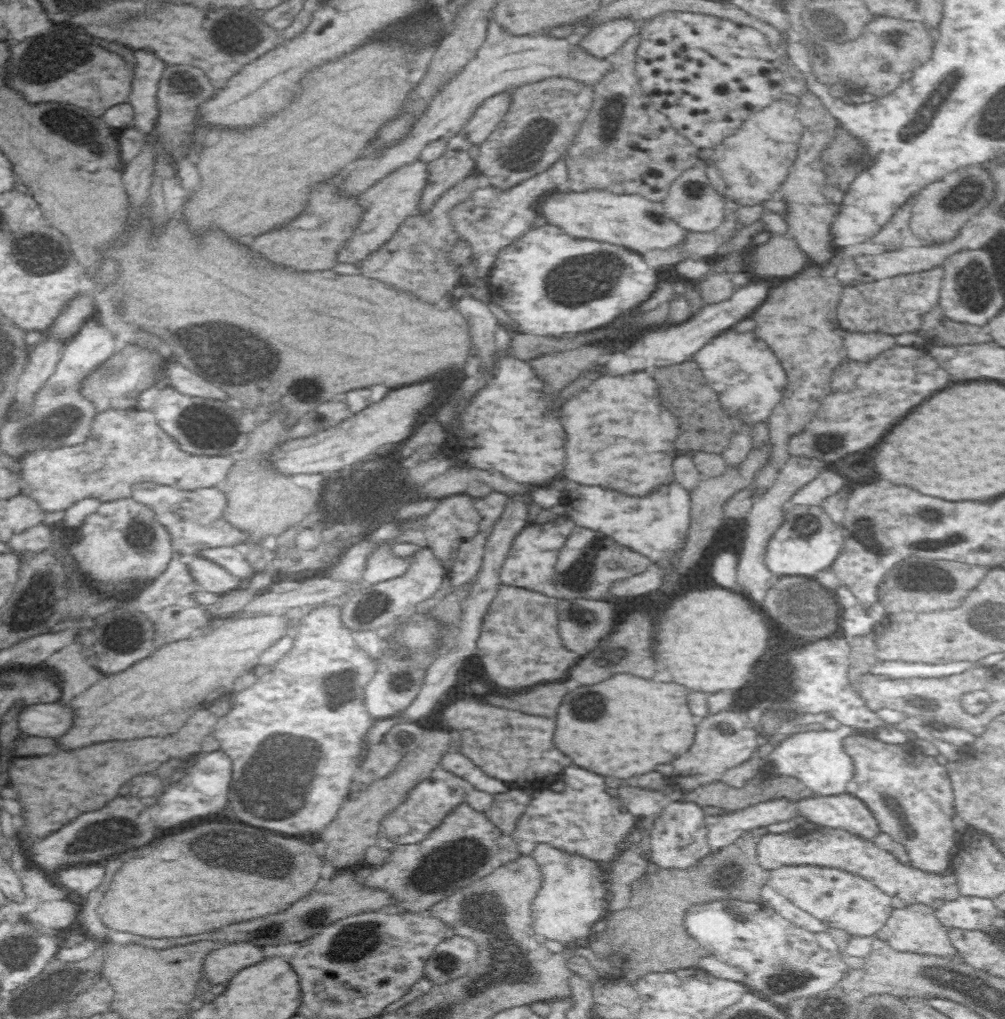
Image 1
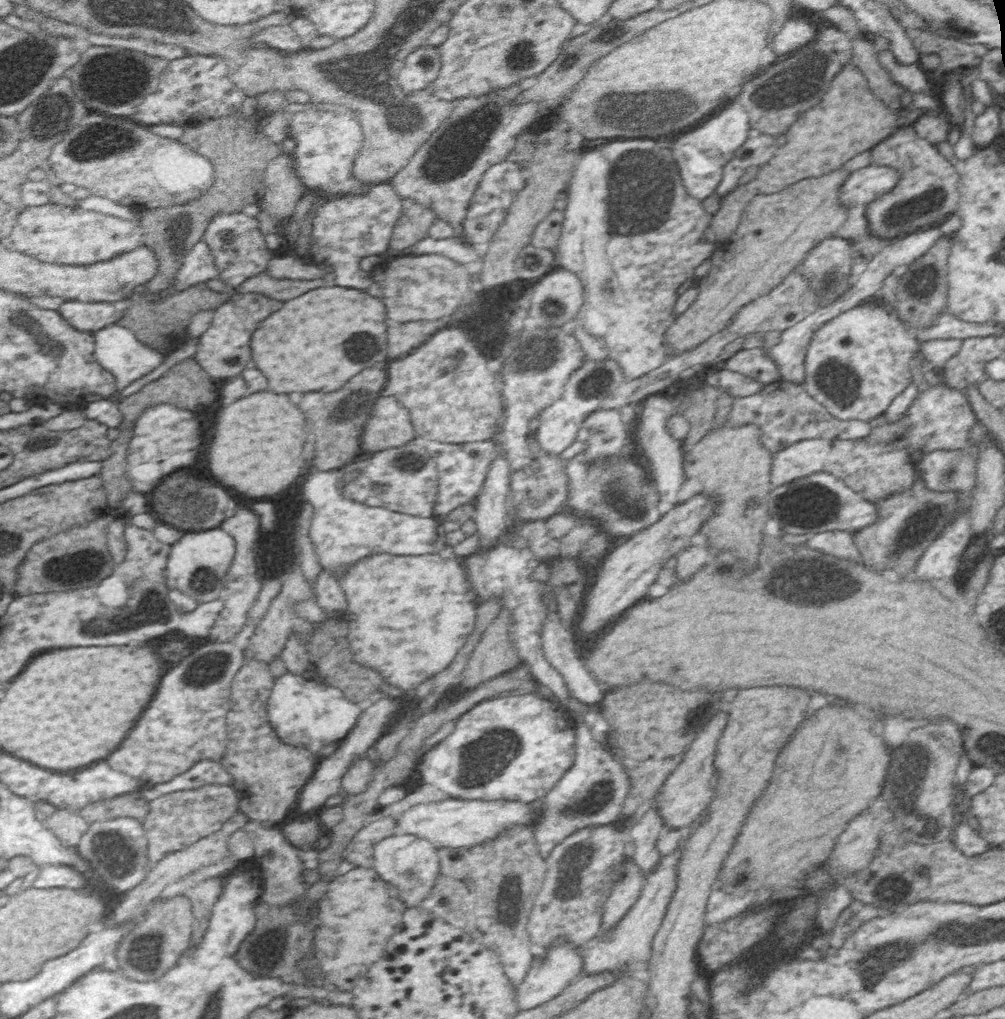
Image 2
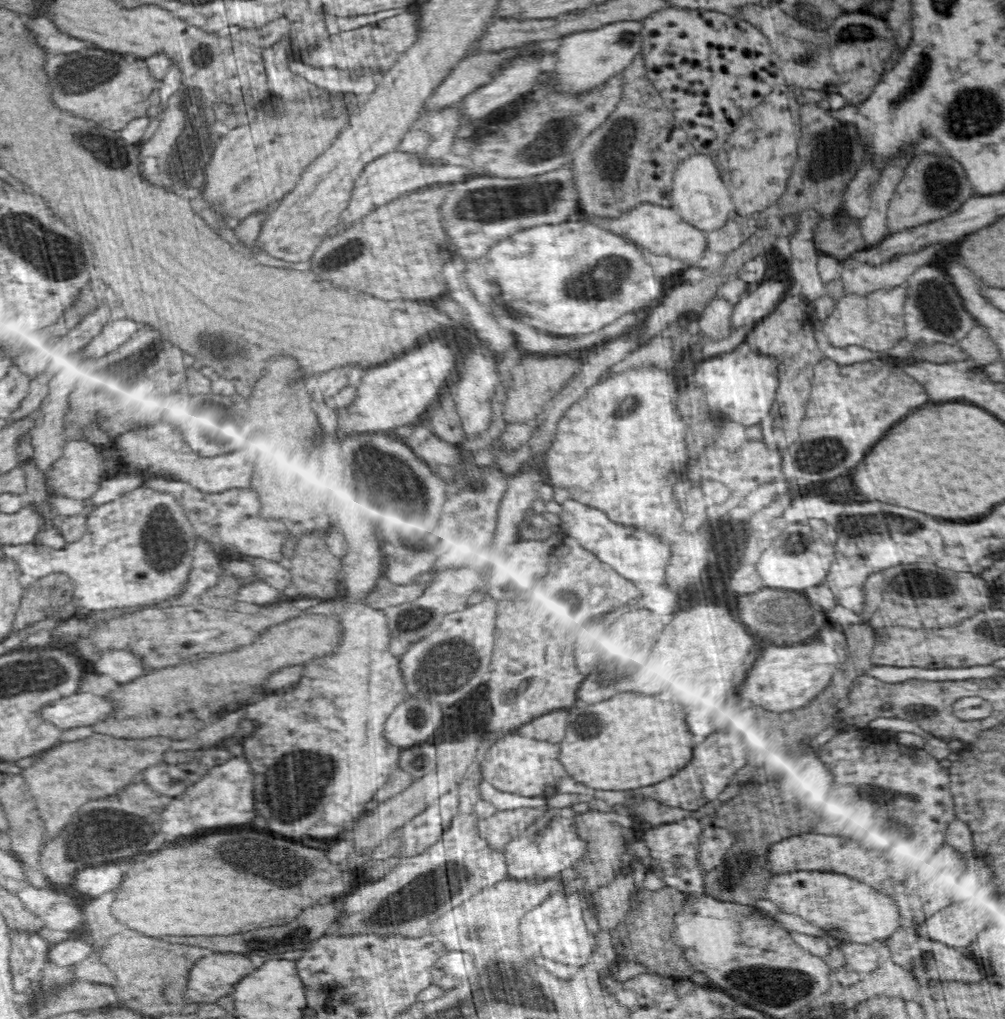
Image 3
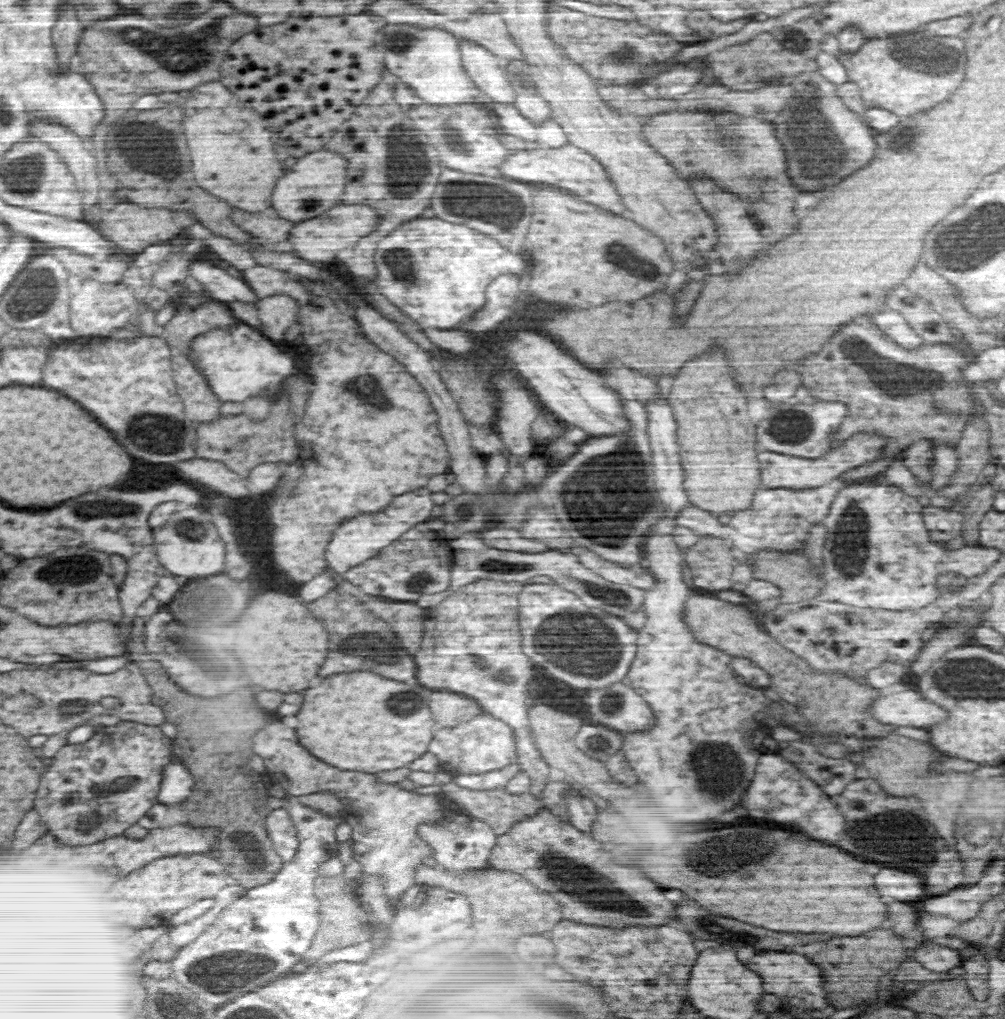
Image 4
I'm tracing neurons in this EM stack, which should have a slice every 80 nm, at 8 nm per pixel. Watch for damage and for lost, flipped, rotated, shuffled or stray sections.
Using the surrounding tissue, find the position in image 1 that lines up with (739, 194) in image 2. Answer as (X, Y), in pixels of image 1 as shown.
(186, 745)

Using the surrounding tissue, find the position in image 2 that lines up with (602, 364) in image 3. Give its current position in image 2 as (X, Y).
(451, 687)

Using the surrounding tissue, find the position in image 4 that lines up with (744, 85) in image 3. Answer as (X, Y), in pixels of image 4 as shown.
(261, 88)

